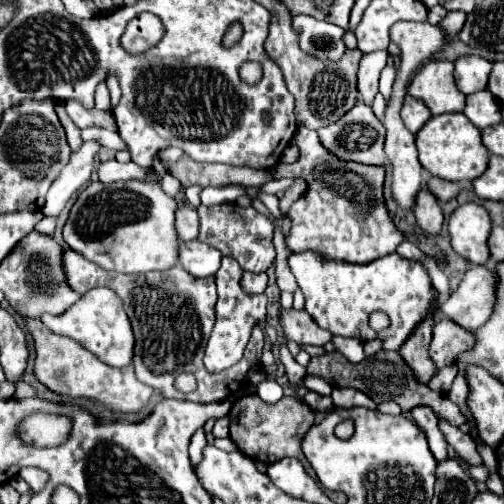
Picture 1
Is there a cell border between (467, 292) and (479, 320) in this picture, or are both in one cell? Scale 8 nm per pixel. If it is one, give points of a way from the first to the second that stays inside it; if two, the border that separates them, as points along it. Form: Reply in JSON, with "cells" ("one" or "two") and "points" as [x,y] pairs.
{"cells":"one","points":[[474,306]]}

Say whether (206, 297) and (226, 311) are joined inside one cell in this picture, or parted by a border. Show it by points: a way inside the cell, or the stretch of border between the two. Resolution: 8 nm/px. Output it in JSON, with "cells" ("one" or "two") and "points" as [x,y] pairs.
{"cells":"two","points":[[214,276],[218,292],[216,322],[206,345],[203,361]]}

